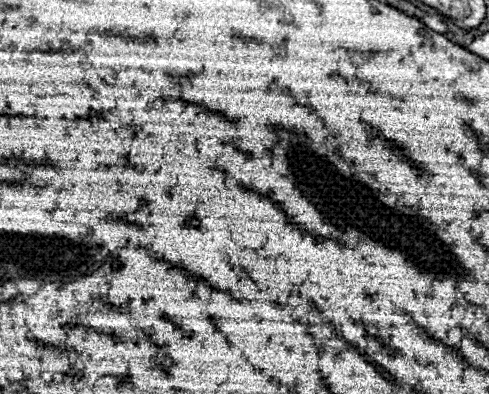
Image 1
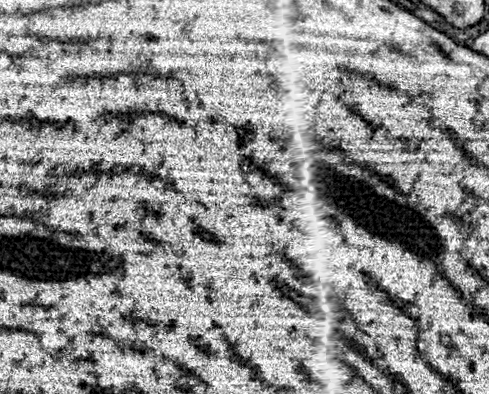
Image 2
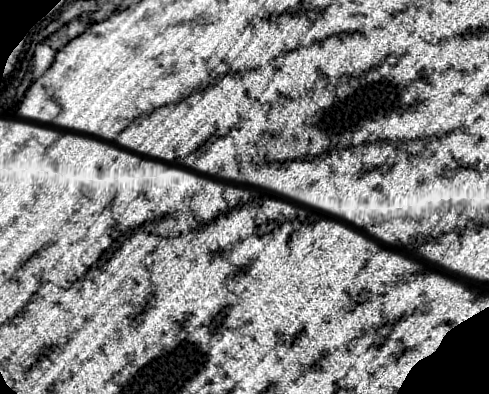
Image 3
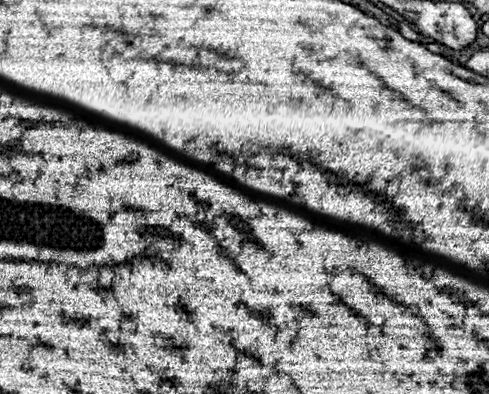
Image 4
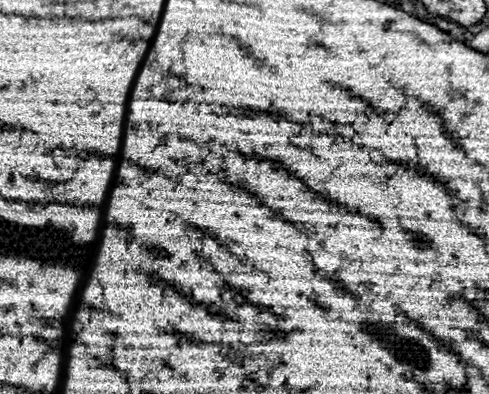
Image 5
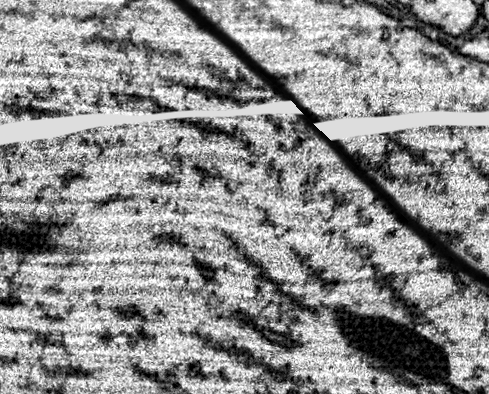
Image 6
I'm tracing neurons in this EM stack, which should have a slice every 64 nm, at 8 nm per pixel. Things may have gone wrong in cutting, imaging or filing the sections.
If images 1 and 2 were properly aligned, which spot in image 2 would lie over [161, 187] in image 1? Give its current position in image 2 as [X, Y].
[161, 193]

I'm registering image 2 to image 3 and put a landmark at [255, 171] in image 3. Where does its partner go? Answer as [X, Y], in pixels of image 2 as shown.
[288, 194]

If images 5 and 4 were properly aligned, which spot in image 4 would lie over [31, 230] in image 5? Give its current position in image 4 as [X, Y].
[27, 207]

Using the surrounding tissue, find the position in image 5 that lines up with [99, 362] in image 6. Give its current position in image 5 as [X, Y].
[83, 363]

